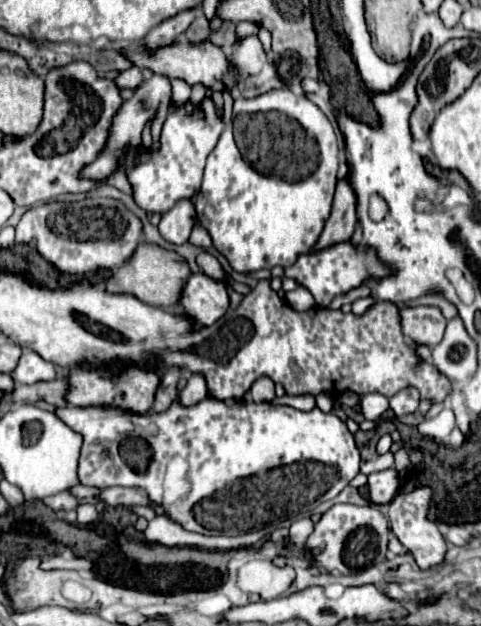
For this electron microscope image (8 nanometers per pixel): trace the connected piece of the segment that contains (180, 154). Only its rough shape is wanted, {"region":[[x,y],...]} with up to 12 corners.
{"region":[[170,107],[160,151],[130,169],[136,203],[166,213],[202,185],[224,125]]}

